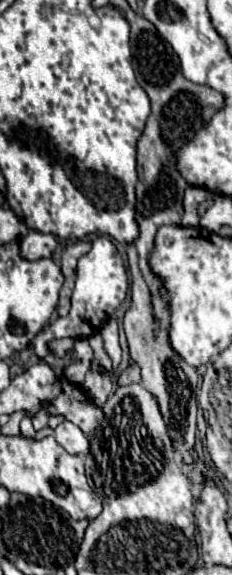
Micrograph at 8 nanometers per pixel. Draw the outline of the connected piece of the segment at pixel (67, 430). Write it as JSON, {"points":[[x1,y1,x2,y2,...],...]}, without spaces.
{"points":[[61,422,53,432,53,436,69,454,77,454,77,456,89,454,89,438,75,424]]}

